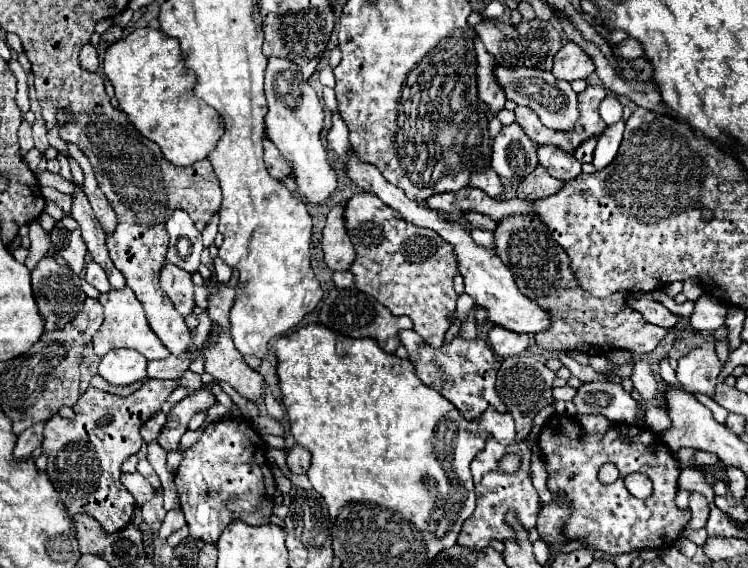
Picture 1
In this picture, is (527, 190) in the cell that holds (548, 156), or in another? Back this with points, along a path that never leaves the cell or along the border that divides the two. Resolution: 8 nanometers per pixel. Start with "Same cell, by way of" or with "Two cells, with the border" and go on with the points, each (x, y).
Two cells, with the border (540, 167), (543, 167), (549, 173), (549, 176), (552, 176), (553, 178), (558, 178), (559, 180), (562, 180), (564, 183)

